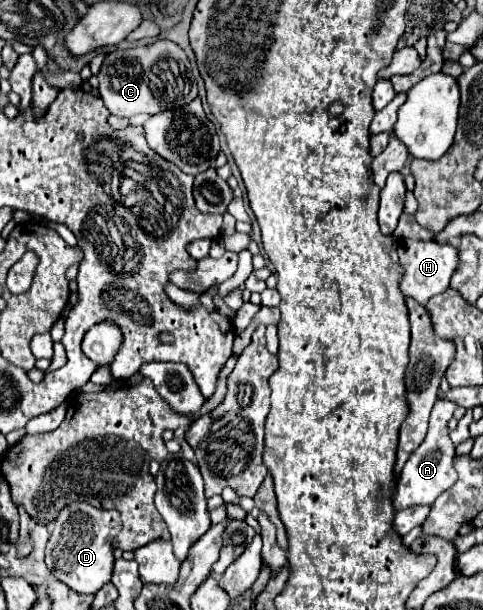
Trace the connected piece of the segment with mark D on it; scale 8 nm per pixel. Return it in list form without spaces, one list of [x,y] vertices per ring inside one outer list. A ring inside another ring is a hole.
[[[85,501],[67,503],[55,517],[53,531],[45,547],[47,569],[77,593],[97,593],[107,581],[111,581],[115,563],[113,539],[117,537],[119,529],[123,529],[119,511],[95,509]]]

